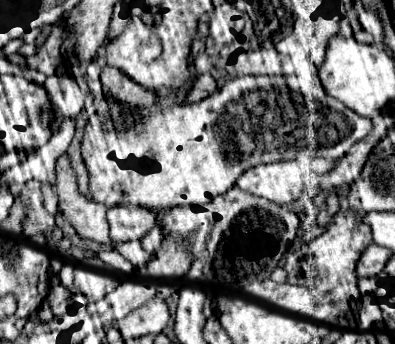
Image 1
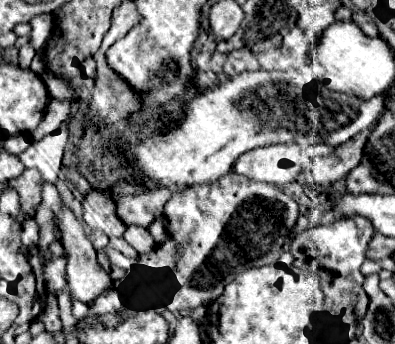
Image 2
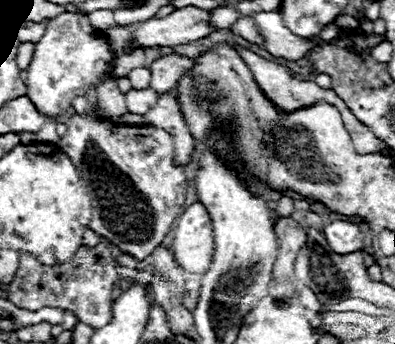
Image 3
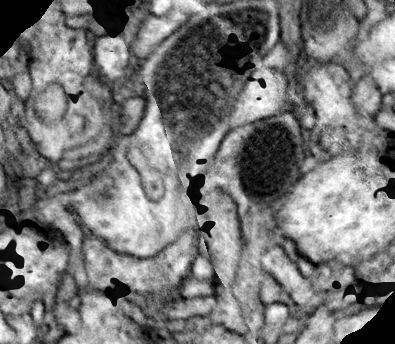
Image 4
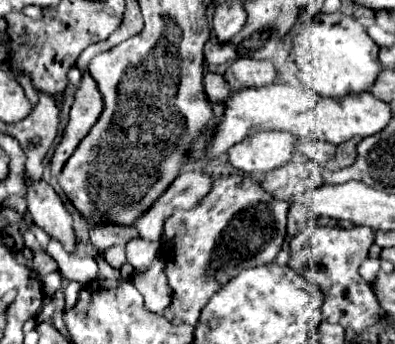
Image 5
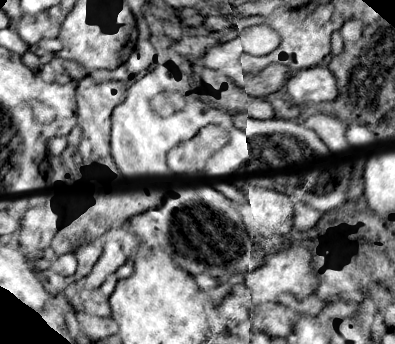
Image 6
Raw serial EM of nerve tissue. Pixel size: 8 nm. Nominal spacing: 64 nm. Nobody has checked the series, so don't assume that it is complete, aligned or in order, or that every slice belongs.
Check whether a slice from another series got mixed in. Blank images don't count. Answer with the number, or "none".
none

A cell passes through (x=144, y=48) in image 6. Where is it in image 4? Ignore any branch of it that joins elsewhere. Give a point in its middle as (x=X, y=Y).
(x=67, y=225)

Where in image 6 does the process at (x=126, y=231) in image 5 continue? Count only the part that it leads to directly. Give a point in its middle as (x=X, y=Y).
(x=95, y=105)

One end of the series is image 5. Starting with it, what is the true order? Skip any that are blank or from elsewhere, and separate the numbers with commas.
5, 3, 2, 1, 4, 6

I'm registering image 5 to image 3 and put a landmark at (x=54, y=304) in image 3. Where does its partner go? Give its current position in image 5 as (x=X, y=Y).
(x=361, y=277)

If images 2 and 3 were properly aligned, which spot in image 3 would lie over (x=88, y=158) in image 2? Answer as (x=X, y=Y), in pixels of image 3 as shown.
(x=237, y=69)

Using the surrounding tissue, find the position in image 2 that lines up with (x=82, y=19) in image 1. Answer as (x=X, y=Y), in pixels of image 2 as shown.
(x=83, y=13)

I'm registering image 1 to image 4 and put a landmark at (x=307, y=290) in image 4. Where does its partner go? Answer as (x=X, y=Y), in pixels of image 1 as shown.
(x=192, y=322)

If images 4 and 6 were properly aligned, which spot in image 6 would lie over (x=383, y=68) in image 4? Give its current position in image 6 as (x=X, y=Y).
(x=315, y=336)

